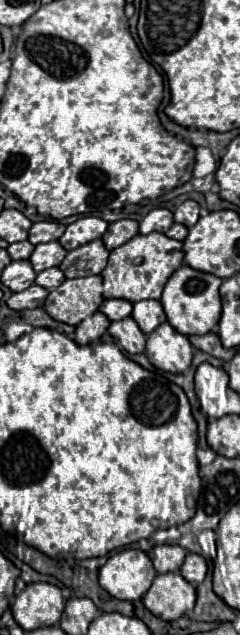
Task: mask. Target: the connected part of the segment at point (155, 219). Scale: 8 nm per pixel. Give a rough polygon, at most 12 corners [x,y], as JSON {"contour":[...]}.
{"contour":[[167,208],[151,210],[139,224],[141,234],[167,232],[173,214]]}

